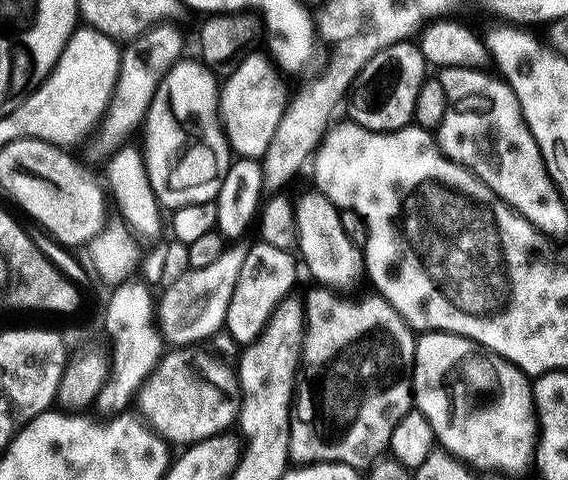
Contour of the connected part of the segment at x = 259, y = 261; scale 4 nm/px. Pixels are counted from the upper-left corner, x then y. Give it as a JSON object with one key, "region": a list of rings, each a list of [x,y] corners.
{"region":[[[254,243],[251,250],[248,252],[248,257],[244,262],[244,267],[240,270],[240,277],[236,280],[235,290],[232,291],[231,303],[228,305],[228,311],[225,321],[225,332],[230,332],[236,340],[239,341],[239,346],[245,347],[250,342],[255,341],[264,331],[264,327],[268,323],[268,319],[272,315],[272,311],[280,302],[291,296],[294,285],[294,280],[298,277],[298,269],[294,266],[295,254],[288,249],[280,247],[272,247],[265,243]]]}

